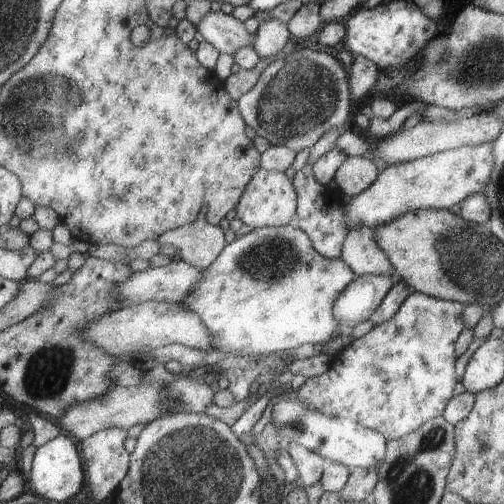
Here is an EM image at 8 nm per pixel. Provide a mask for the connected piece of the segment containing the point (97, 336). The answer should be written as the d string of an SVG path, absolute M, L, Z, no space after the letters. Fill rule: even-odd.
M144 301L117 311L108 311L96 323L85 328L85 336L98 348L114 355L126 355L135 349L153 349L169 344L183 344L196 351L210 352L213 348L211 333L200 317L180 303Z

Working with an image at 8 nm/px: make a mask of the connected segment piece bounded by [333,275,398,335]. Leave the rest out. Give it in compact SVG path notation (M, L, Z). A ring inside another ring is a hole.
M362 275L352 280L348 286L337 296L334 303L333 315L339 322L341 332L350 335L352 328L360 322L371 318L374 311L380 306L386 293L398 282L398 276L392 275Z

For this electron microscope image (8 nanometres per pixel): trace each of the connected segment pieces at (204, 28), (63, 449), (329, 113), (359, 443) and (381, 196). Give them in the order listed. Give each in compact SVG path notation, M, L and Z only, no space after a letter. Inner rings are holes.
M210 11L196 28L220 53L230 56L236 55L242 47L253 48L257 39L254 33L248 32L244 21L221 11Z
M68 432L48 444L42 445L33 458L31 475L28 478L30 490L52 502L68 502L84 486L84 468L78 454L78 439Z
M311 49L296 50L287 58L268 65L255 86L237 101L242 118L257 132L258 137L268 140L271 146L284 145L297 153L304 148L312 148L329 128L343 126L348 118L352 118L348 67L326 52Z
M283 395L273 401L272 424L278 428L278 438L285 449L300 446L317 452L329 462L342 463L349 468L378 467L387 451L387 440L378 431L349 419L322 414L309 409L300 399Z
M491 140L477 145L459 146L384 166L376 180L364 192L355 195L350 204L344 205L349 230L362 225L375 229L410 211L452 208L471 194L479 193L487 185L494 168L495 142L496 140Z

